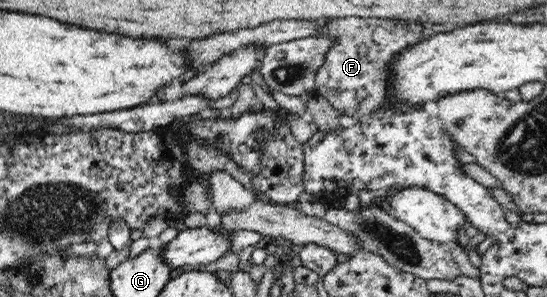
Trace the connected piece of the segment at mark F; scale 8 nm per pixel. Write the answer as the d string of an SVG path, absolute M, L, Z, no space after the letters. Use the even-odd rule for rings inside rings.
M365 17L333 18L327 21L321 35L336 39L336 44L328 51L323 65L317 70L314 91L338 109L341 115L349 115L360 121L371 115L382 113L402 113L401 108L389 109L387 100L387 77L391 59L405 47L419 43L423 27L419 23L405 21L371 21Z

